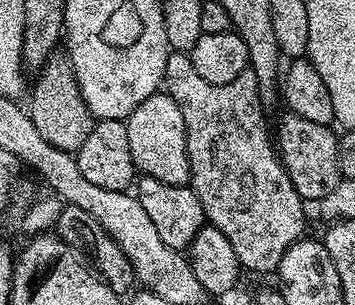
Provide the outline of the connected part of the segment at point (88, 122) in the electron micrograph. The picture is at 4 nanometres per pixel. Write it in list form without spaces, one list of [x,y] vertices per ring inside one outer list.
[[[63,54],[51,56],[34,80],[35,85],[32,88],[30,85],[29,88],[29,115],[33,126],[37,126],[41,138],[45,138],[45,142],[49,142],[57,150],[78,153],[79,148],[85,146],[85,138],[89,138],[97,121],[92,116],[89,106],[85,106],[85,98],[81,98],[81,90],[77,86],[77,78],[70,60]]]

